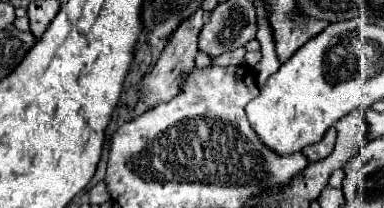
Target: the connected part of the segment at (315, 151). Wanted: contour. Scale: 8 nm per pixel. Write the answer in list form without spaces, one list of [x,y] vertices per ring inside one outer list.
[[[335,128],[327,130],[327,134],[323,136],[323,140],[317,142],[315,146],[309,146],[307,150],[303,150],[303,154],[307,154],[309,162],[317,162],[317,160],[327,158],[333,152],[333,146],[335,146]]]

